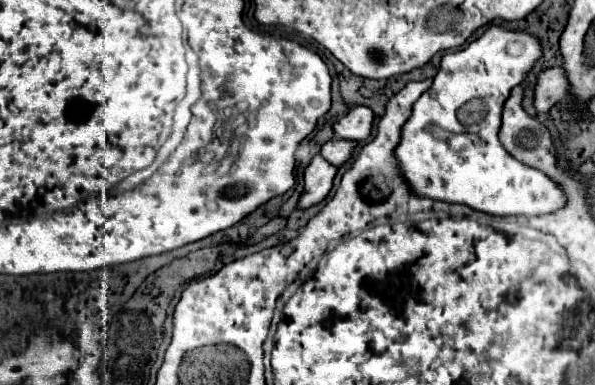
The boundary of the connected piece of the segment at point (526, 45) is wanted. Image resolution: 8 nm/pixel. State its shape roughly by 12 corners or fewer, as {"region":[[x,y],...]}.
{"region":[[491,27],[443,57],[393,151],[413,193],[489,215],[565,205],[497,139],[543,51]]}

